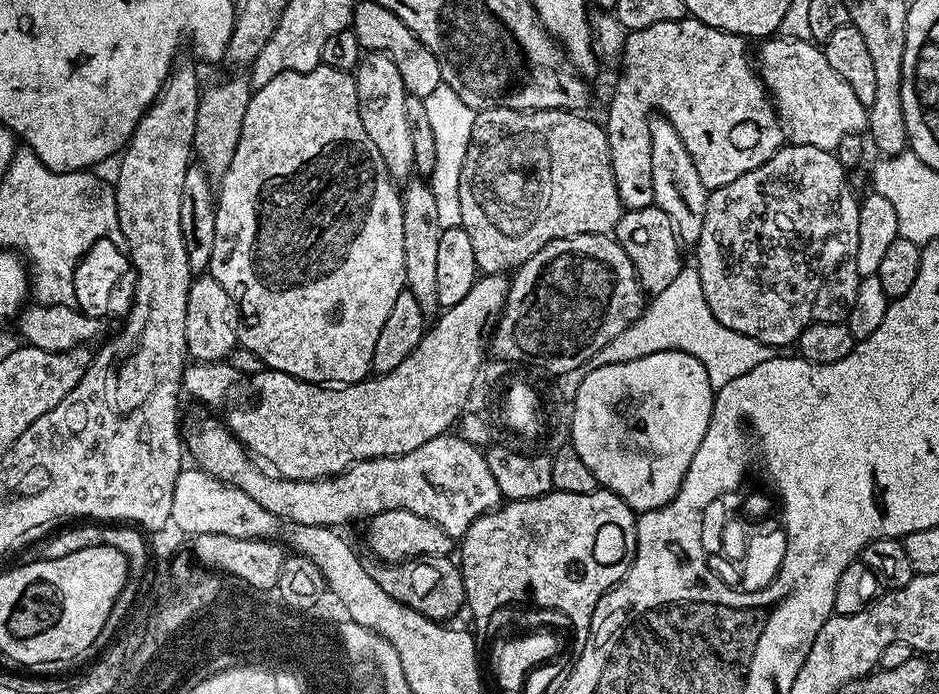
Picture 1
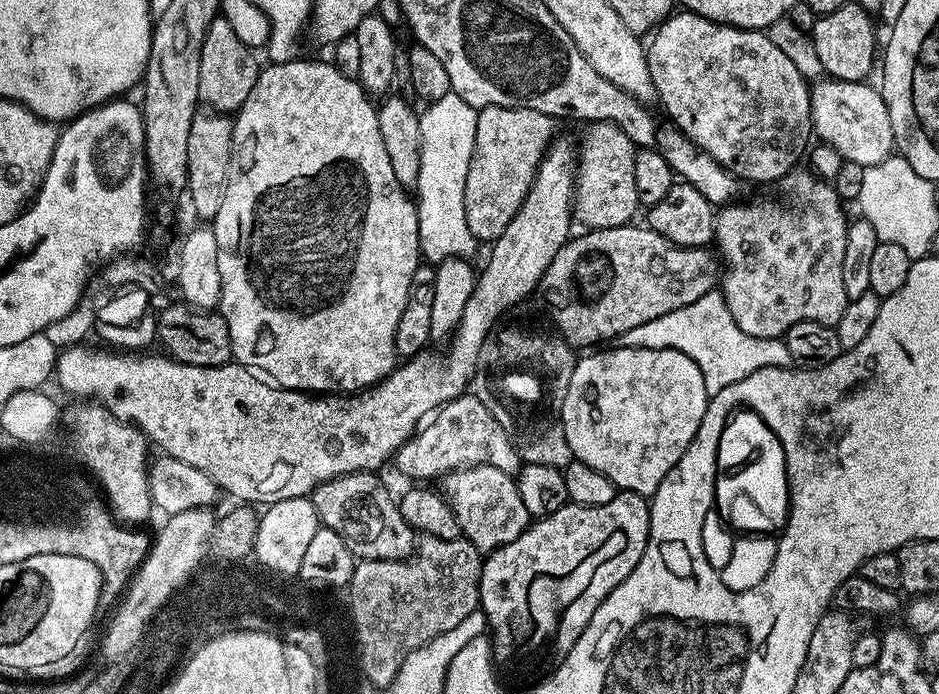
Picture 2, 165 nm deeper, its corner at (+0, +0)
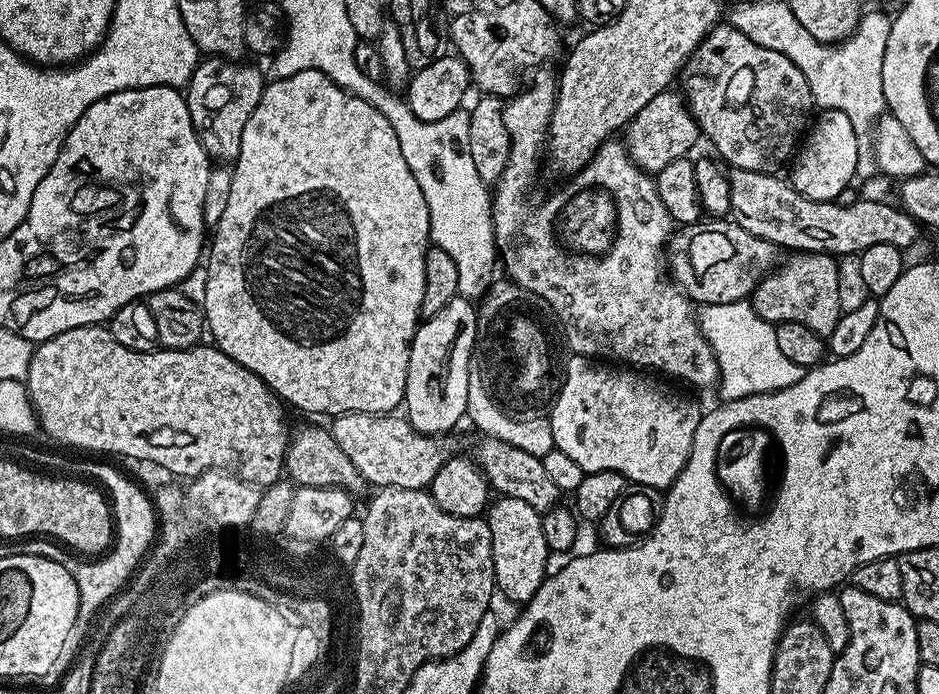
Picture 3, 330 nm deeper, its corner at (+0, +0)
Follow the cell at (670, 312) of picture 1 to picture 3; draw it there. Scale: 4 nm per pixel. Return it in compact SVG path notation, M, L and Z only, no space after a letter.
M748 300L703 305L698 312L698 323L700 333L710 342L716 355L720 371L718 389L720 388L721 401L746 398L755 392L777 392L786 386L794 386L794 382L804 377L806 369L795 362L790 362L790 358L782 354L782 349L778 346L778 334L775 327L769 321L763 320Z

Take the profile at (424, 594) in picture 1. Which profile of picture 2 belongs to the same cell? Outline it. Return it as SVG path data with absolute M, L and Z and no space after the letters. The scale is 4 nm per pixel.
M355 472L339 476L330 482L322 482L322 486L318 486L310 493L310 499L314 510L318 510L321 525L334 530L334 534L338 534L338 538L342 538L342 542L350 546L357 561L405 560L407 556L411 556L416 551L418 534L406 522L406 518L402 518L399 503L394 496L392 500L387 486L378 477L376 472Z

